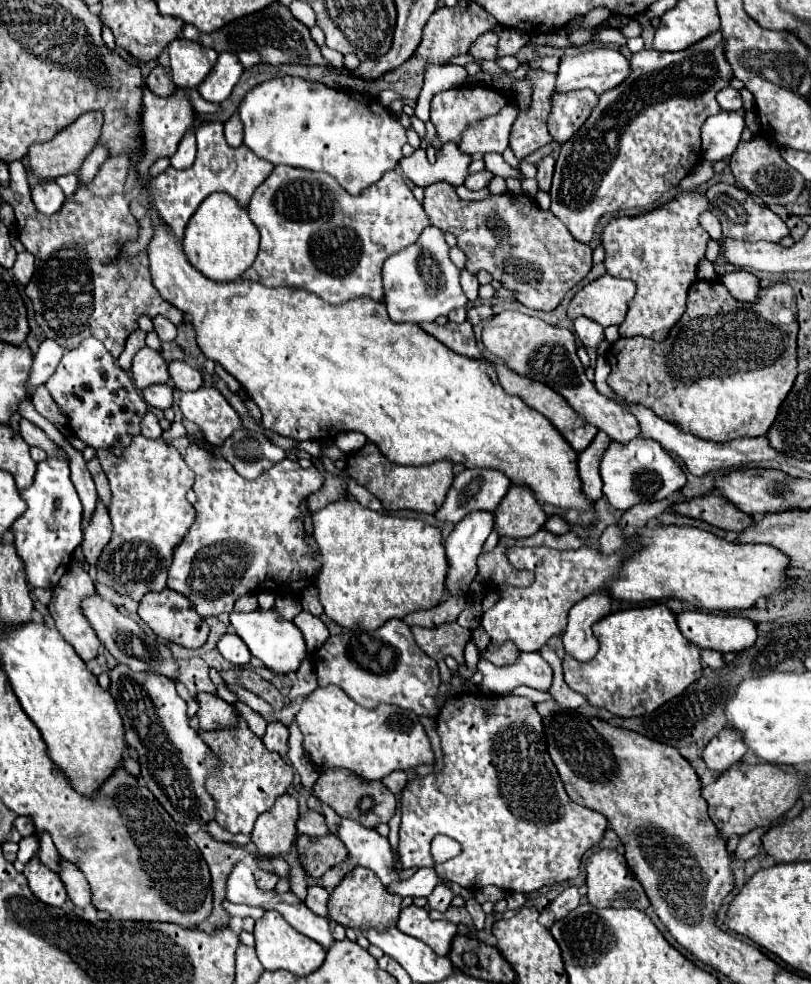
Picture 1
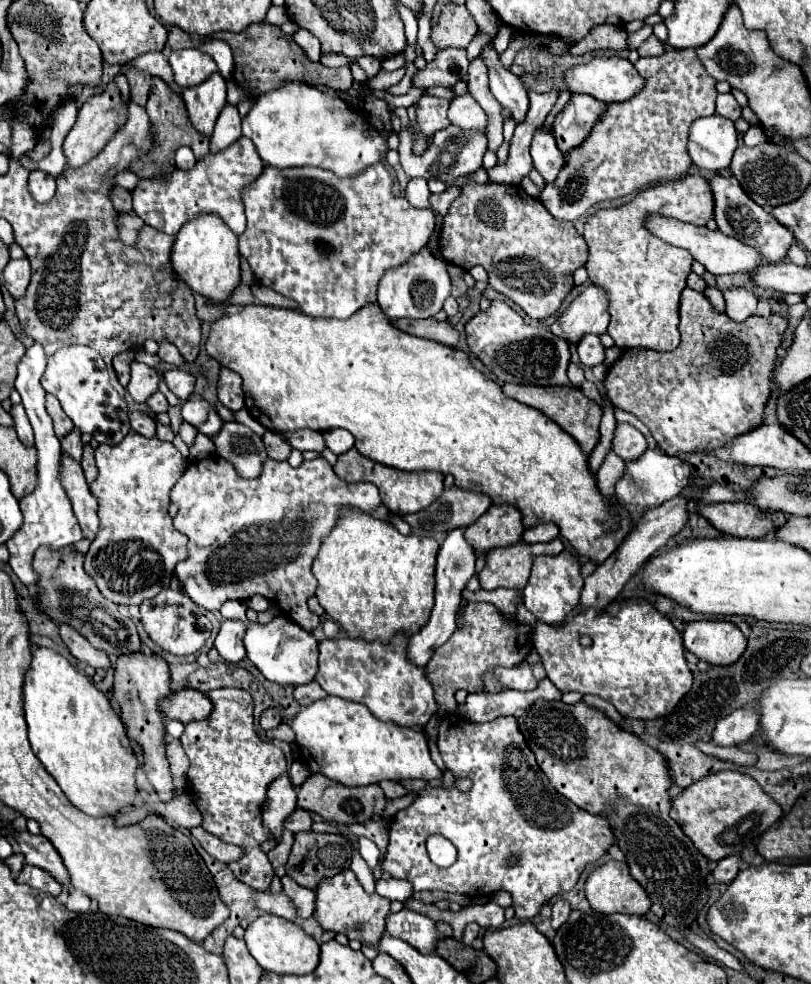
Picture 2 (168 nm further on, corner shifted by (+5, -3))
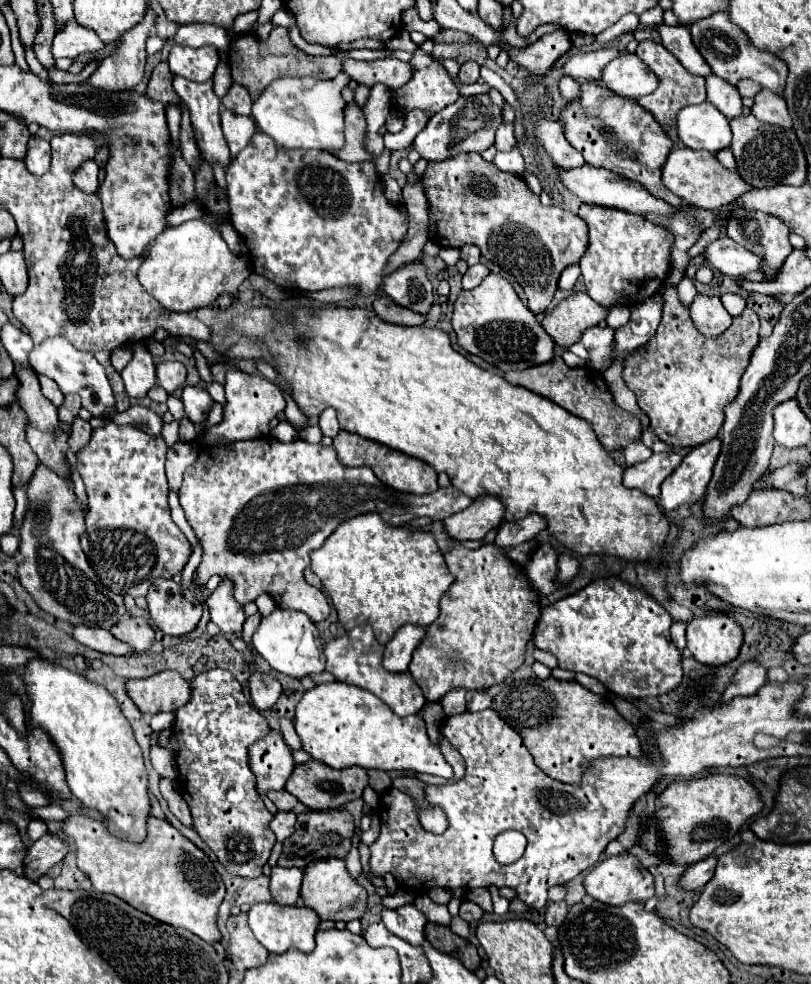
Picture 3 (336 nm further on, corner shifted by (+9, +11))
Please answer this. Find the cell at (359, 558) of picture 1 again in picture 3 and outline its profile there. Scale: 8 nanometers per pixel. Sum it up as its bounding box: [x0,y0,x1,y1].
[312,512,454,644]

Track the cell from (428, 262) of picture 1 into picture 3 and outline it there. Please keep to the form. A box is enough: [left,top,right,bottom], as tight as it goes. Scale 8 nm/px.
[384,264,434,316]

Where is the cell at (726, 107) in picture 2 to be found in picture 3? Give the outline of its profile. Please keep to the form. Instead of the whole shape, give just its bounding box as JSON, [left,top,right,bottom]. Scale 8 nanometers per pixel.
[706,74,742,120]

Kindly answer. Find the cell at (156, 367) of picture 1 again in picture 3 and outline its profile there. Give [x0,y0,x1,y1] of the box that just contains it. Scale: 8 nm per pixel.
[120,346,156,398]

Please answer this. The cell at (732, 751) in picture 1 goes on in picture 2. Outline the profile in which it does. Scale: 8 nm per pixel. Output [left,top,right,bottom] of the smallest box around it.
[712,708,758,746]

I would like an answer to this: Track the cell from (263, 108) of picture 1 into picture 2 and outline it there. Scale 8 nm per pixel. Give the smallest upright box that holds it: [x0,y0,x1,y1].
[242,84,388,178]

